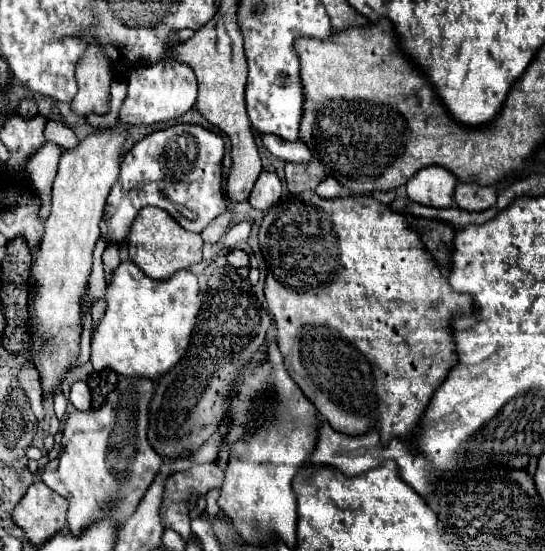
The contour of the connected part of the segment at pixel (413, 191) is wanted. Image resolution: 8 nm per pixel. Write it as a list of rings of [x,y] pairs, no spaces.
[[[425,167],[407,183],[407,197],[429,207],[451,207],[457,181],[445,167]]]

